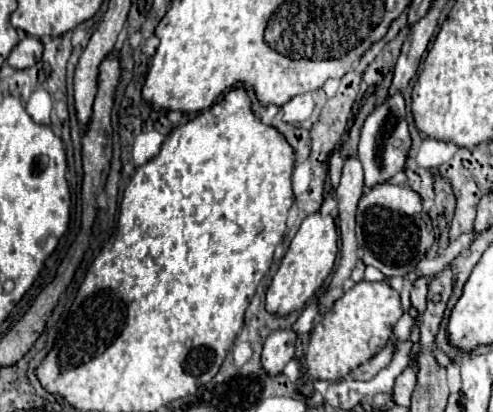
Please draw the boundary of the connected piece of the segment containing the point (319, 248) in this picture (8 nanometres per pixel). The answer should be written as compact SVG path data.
M321 213L309 215L301 223L297 235L293 237L281 261L279 271L273 277L273 283L267 291L267 311L287 315L293 309L301 309L321 289L321 285L333 271L333 265L339 253L337 241L339 241L339 235L337 235L335 219L331 215L321 215Z

